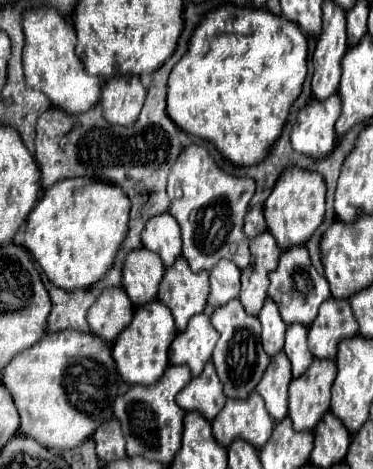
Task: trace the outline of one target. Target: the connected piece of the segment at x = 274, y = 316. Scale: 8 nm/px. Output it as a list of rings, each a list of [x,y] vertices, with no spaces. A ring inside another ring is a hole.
[[[271,299],[265,301],[263,309],[259,311],[259,321],[261,321],[261,327],[263,327],[261,343],[263,343],[265,353],[267,355],[279,353],[283,349],[283,337],[285,337],[287,325],[283,323],[275,301],[271,301]]]

